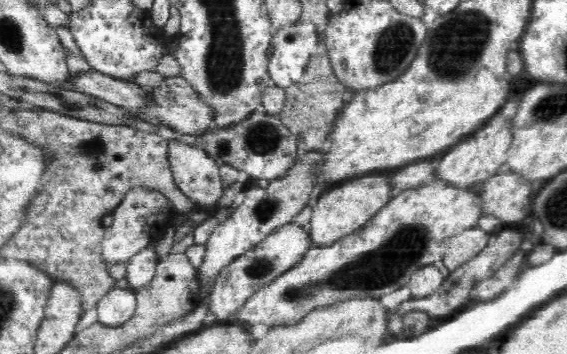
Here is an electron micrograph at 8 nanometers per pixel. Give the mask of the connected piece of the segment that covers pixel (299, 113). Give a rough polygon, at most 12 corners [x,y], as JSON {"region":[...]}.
{"region":[[325,38],[277,116],[298,151],[323,149],[350,99]]}

